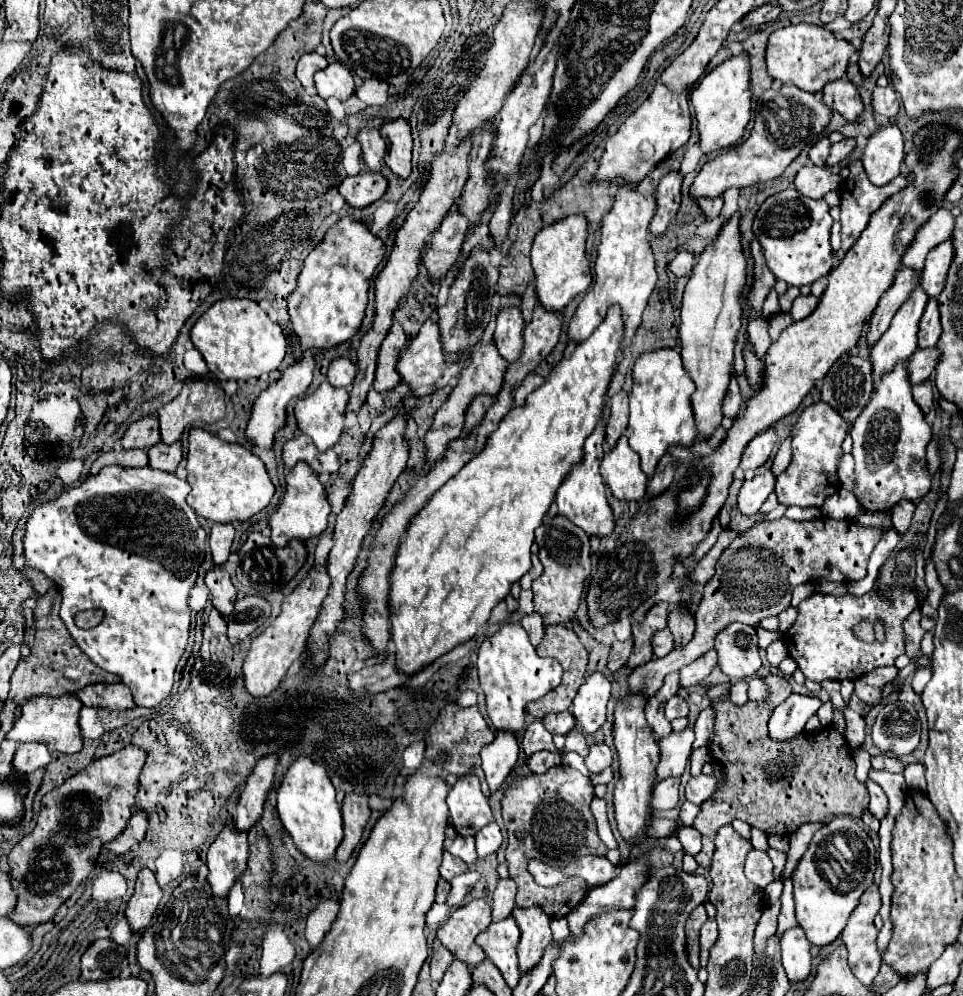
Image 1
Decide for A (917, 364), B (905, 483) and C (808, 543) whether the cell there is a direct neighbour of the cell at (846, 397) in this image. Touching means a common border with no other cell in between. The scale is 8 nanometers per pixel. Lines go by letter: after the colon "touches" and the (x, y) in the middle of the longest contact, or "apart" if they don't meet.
A: apart
B: touches (864, 407)
C: apart

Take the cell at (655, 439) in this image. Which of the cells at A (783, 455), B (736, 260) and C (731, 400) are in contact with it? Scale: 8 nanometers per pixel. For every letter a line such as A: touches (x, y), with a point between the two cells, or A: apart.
A: apart
B: touches (691, 395)
C: apart

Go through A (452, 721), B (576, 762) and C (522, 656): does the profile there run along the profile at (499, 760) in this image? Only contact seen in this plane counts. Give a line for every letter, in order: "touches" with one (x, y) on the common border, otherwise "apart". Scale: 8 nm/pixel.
A: touches (480, 751)
B: apart
C: touches (507, 731)

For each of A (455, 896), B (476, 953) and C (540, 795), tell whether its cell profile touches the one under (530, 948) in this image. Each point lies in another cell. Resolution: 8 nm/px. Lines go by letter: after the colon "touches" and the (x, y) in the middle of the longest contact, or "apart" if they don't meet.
A: apart
B: apart
C: touches (537, 907)

